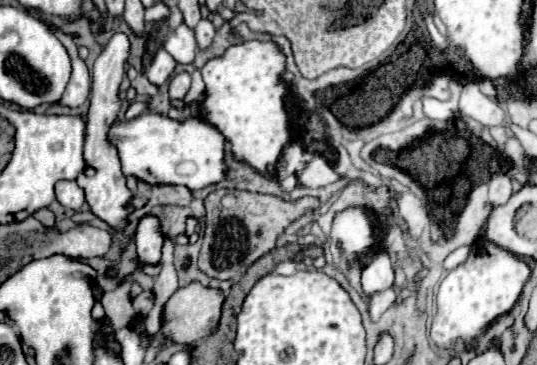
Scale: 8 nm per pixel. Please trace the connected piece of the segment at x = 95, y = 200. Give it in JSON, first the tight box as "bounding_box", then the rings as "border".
{"bounding_box":[77,32,135,234],"border":[[[115,32],[111,36],[111,40],[107,42],[107,46],[103,48],[103,52],[97,56],[95,64],[93,64],[93,86],[91,86],[91,108],[87,114],[87,134],[85,134],[85,158],[87,164],[95,168],[93,176],[85,176],[81,174],[77,178],[77,184],[85,190],[85,200],[91,208],[91,212],[105,222],[109,228],[115,230],[115,234],[121,234],[127,226],[129,226],[129,214],[135,210],[131,206],[133,200],[133,192],[127,188],[125,184],[125,174],[121,172],[121,164],[119,164],[119,156],[115,146],[109,142],[109,128],[111,124],[117,120],[117,112],[119,112],[119,84],[125,76],[125,62],[129,58],[129,48],[131,42],[127,38],[127,34],[123,32]]]}

